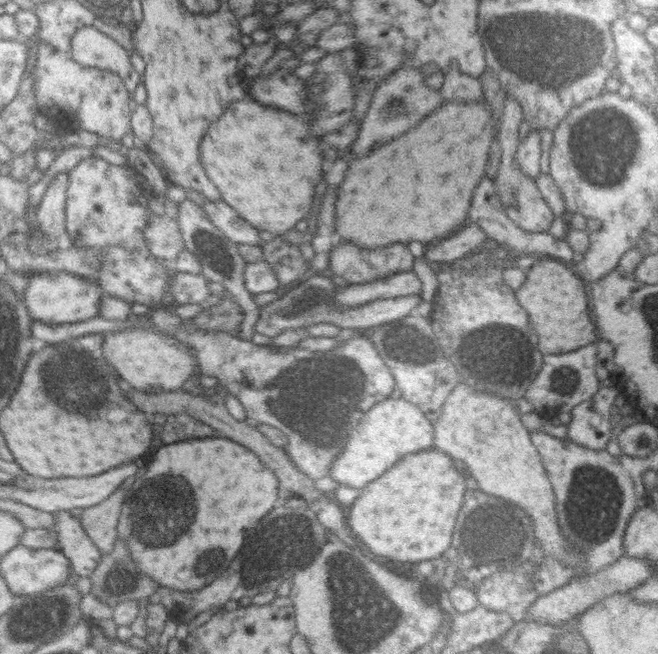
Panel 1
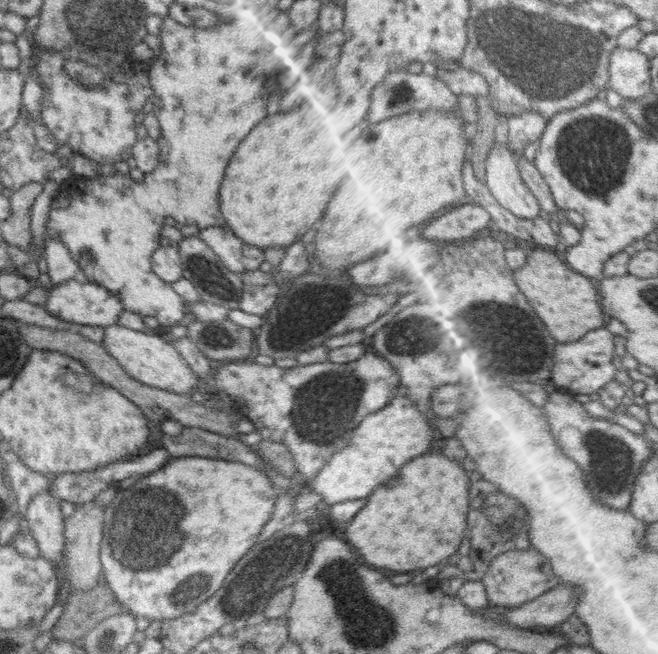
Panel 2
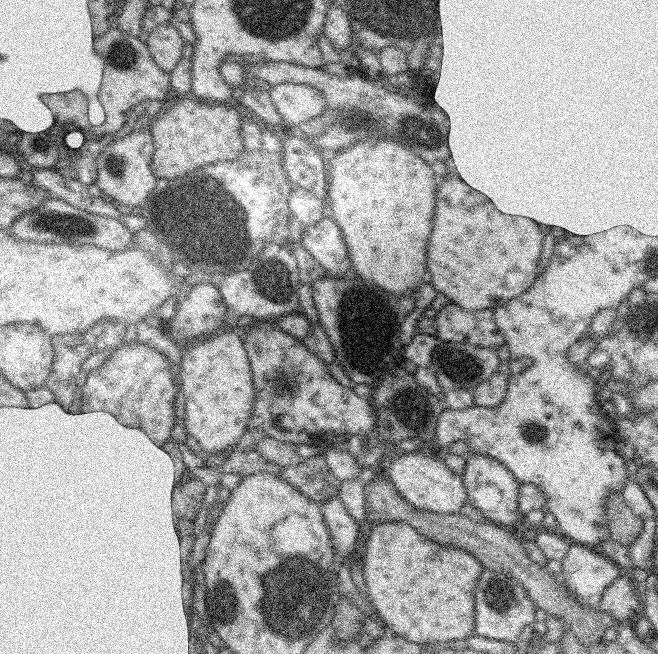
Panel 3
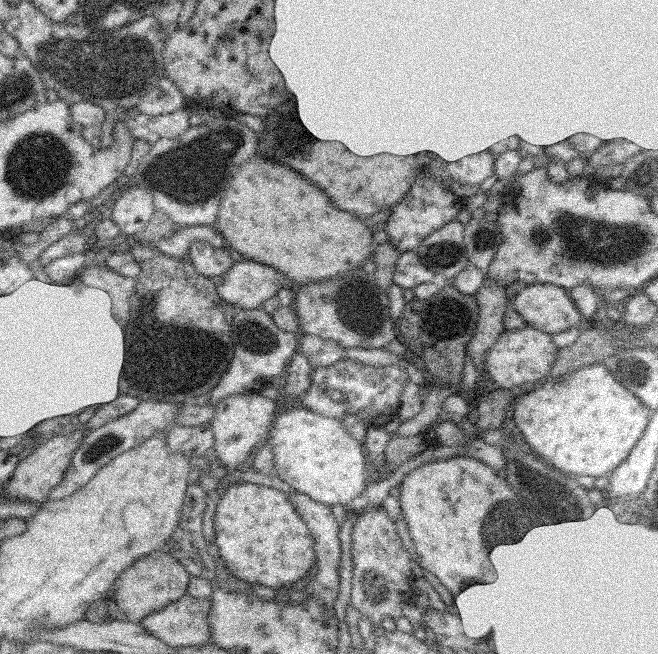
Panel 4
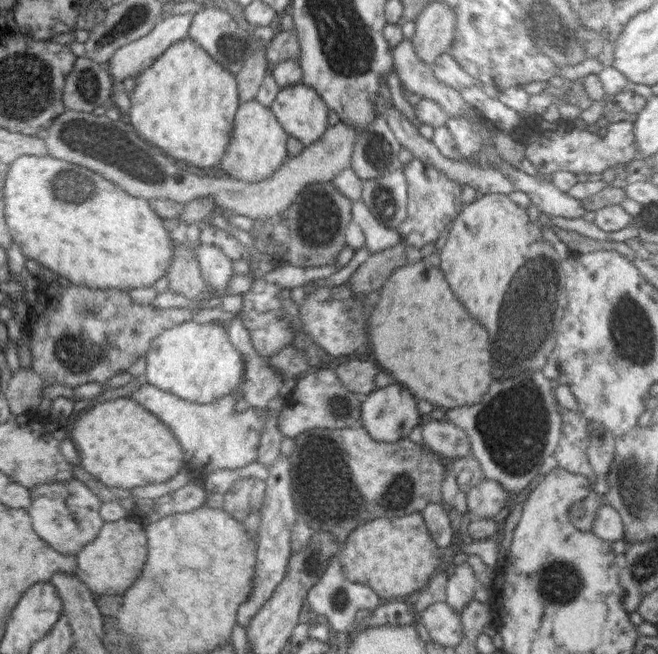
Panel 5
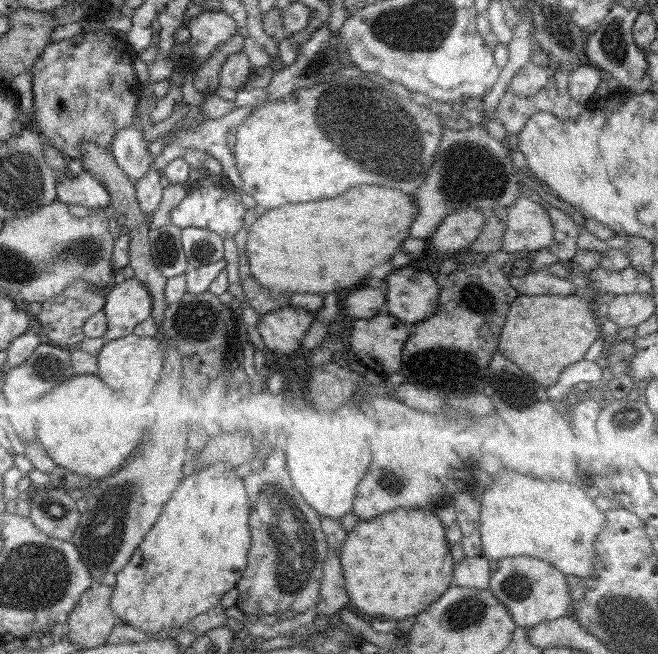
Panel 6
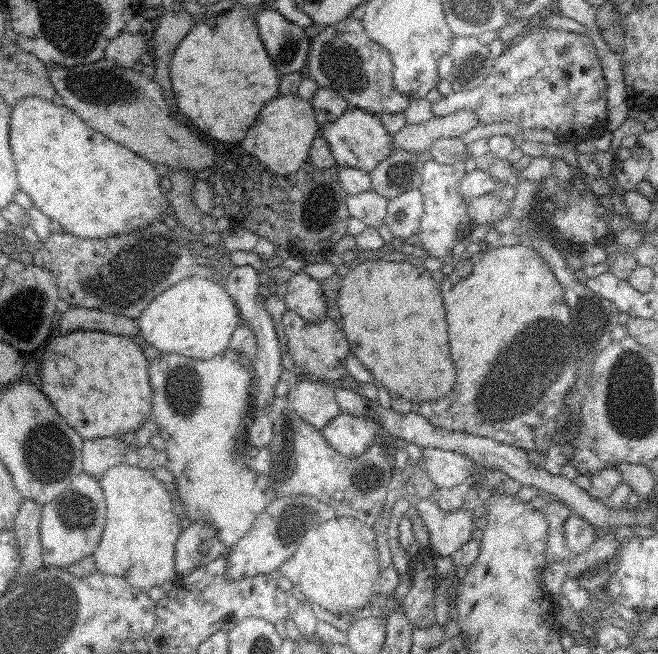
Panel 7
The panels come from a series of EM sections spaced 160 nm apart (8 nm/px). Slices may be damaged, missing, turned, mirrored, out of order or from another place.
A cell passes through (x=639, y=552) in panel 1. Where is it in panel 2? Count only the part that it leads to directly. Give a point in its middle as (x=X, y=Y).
(x=655, y=492)

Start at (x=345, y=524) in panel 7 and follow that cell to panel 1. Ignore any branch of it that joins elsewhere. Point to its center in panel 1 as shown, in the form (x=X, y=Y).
(x=556, y=301)

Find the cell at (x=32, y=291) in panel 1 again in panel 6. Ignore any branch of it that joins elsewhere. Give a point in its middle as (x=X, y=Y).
(x=127, y=305)

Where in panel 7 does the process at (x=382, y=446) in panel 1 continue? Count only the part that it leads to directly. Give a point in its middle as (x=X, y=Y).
(x=196, y=318)

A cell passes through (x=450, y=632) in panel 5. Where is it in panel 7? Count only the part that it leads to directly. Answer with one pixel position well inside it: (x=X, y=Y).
(x=365, y=638)

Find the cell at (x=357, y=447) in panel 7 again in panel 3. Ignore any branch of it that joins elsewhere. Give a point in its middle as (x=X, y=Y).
(x=324, y=242)

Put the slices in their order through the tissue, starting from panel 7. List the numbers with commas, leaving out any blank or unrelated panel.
7, 6, 5, 4, 3, 2, 1

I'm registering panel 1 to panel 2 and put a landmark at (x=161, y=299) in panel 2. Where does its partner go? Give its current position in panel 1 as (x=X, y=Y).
(x=158, y=282)

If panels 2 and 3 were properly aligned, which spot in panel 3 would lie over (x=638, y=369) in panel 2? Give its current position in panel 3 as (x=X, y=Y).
(x=93, y=139)

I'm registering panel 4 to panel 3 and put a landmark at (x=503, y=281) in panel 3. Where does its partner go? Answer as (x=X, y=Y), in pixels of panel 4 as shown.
(x=406, y=164)

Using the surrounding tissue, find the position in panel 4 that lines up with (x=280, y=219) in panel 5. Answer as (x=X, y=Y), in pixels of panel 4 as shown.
(x=457, y=356)

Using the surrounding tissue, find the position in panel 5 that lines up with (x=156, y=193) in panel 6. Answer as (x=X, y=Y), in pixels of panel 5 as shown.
(x=419, y=125)

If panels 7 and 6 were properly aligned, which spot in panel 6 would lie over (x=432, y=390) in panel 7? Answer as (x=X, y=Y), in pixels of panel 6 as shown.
(x=383, y=221)

